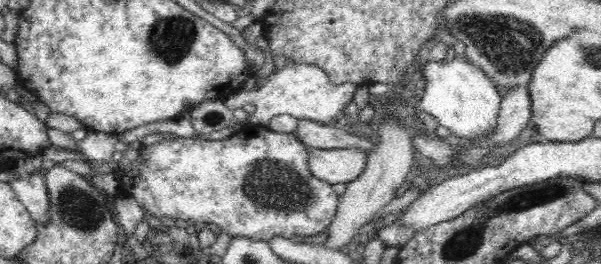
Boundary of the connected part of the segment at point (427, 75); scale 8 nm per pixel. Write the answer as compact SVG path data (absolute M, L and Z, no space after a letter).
M460 55L450 62L444 59L429 61L428 58L421 69L426 83L424 94L417 104L418 110L434 116L440 125L452 132L452 139L480 140L496 128L503 97L496 89L495 82L480 67Z

